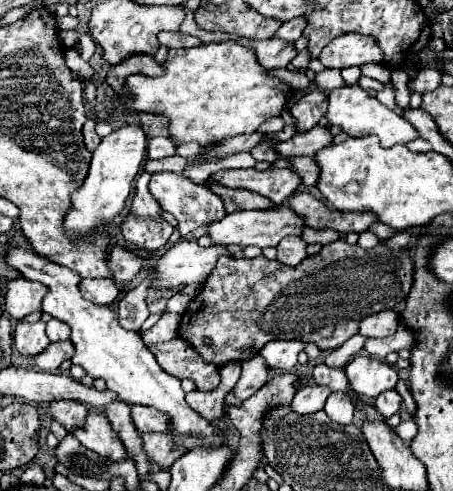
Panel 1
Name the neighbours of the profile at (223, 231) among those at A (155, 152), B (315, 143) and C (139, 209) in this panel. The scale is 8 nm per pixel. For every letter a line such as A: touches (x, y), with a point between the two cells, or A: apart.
A: apart
B: apart
C: apart

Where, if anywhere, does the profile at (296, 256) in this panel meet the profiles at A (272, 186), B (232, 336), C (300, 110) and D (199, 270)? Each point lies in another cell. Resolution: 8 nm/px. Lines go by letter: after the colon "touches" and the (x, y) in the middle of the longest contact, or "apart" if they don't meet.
A: apart
B: touches (291, 266)
C: apart
D: apart

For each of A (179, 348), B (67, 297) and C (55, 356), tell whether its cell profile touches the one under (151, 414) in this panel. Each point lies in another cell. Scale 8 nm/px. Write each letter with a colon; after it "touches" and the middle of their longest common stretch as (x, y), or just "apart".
A: apart
B: touches (156, 410)
C: apart

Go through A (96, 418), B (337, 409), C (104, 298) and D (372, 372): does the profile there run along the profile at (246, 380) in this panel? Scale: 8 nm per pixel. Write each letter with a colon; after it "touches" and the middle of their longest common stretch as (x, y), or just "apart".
A: apart
B: apart
C: apart
D: apart

